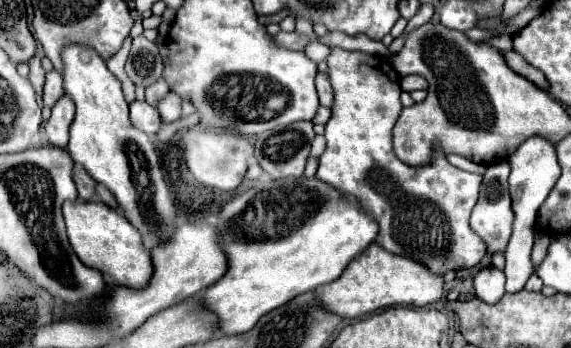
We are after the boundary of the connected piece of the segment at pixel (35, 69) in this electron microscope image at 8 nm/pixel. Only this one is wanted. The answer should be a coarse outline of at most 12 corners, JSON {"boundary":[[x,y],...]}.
{"boundary":[[30,59],[30,83],[36,89],[38,105],[42,105],[44,69],[40,59]]}

